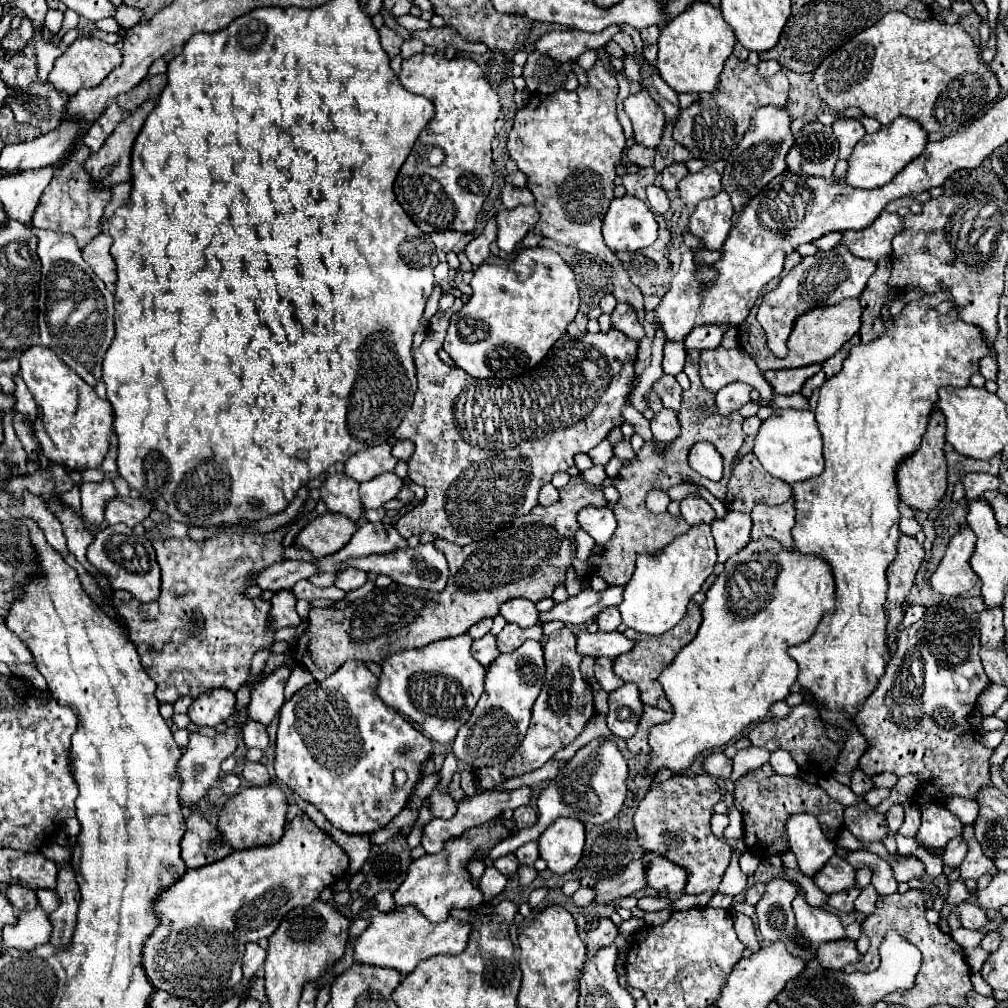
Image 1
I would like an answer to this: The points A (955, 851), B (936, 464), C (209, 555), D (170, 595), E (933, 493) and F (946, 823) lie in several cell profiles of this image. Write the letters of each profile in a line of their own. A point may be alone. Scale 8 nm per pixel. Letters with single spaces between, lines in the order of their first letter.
A
B E
C D
F

